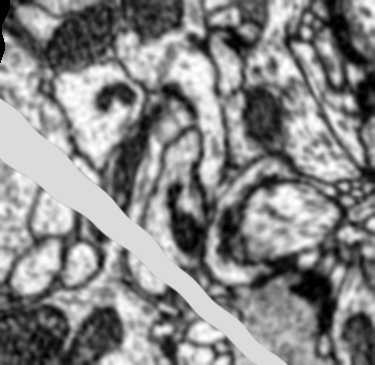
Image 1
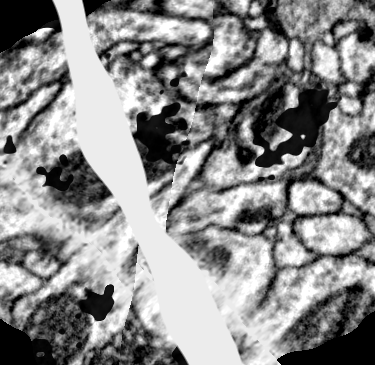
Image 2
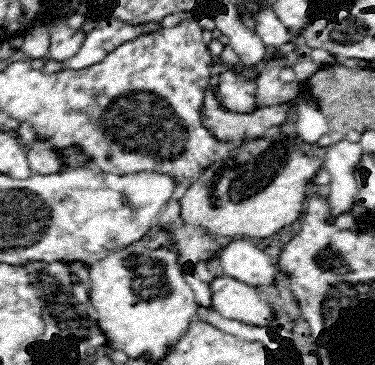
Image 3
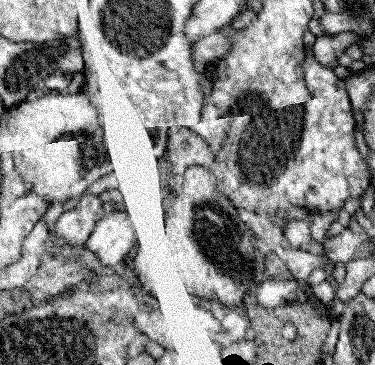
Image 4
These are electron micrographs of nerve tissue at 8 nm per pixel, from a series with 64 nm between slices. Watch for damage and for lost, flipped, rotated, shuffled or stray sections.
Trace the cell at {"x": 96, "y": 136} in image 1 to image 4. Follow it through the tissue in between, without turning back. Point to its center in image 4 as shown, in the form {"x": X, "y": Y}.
{"x": 54, "y": 149}

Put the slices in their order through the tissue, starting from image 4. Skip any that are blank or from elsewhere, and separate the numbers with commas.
4, 3, 2, 1

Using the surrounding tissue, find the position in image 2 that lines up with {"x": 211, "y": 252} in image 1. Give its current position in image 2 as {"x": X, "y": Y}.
{"x": 268, "y": 87}

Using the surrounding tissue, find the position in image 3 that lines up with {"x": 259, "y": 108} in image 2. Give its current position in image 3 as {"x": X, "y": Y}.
{"x": 244, "y": 167}

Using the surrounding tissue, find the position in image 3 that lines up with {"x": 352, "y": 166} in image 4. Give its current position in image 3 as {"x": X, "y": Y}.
{"x": 178, "y": 34}

